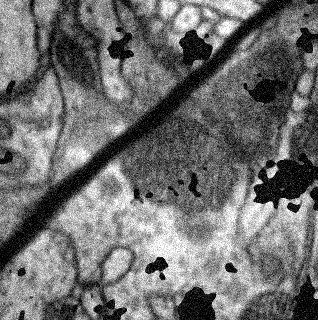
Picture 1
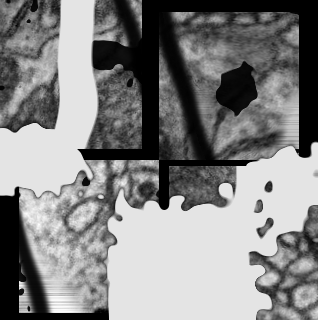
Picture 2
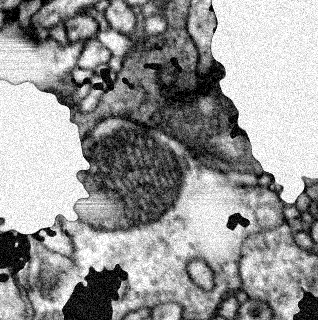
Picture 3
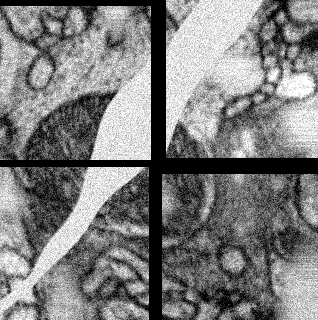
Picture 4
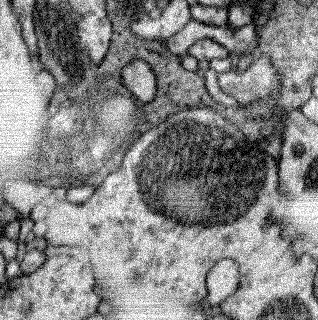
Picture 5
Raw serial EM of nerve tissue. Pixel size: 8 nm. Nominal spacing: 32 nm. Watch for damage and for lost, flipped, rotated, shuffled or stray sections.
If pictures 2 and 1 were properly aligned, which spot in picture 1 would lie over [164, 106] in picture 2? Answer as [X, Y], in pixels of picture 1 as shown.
[155, 76]

